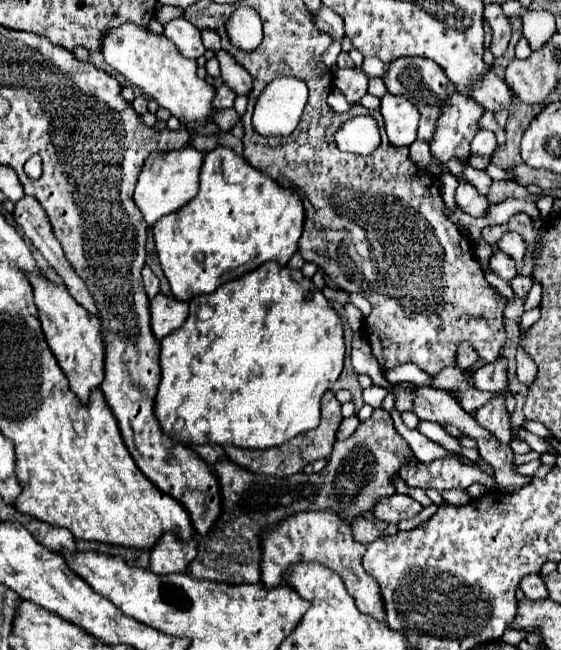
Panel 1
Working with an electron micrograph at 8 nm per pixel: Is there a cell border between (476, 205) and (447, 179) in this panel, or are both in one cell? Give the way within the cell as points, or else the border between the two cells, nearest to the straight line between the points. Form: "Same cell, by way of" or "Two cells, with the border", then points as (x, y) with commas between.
Two cells, with the border (460, 181), (458, 184), (458, 188), (456, 188), (456, 194), (454, 194), (454, 200), (456, 200), (456, 204), (458, 204), (460, 208)

